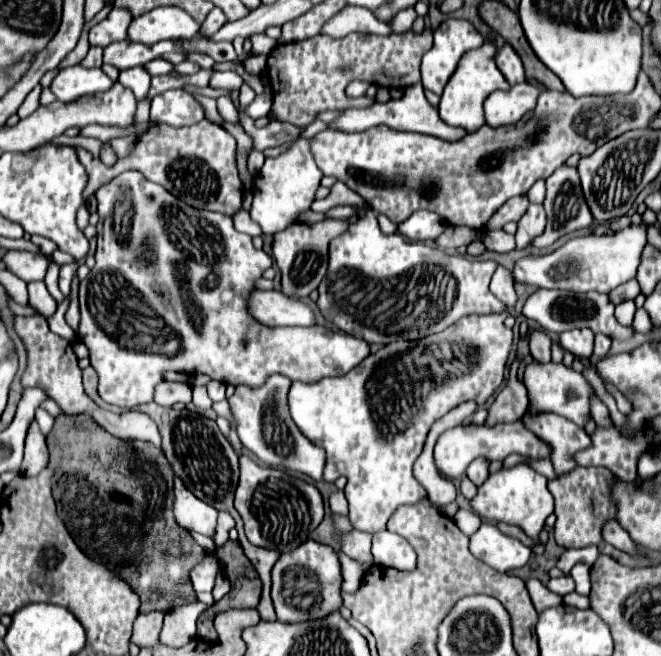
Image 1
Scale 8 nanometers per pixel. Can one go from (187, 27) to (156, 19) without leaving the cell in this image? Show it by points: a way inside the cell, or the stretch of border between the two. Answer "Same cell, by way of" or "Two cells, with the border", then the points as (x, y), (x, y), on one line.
Same cell, by way of (172, 23)

